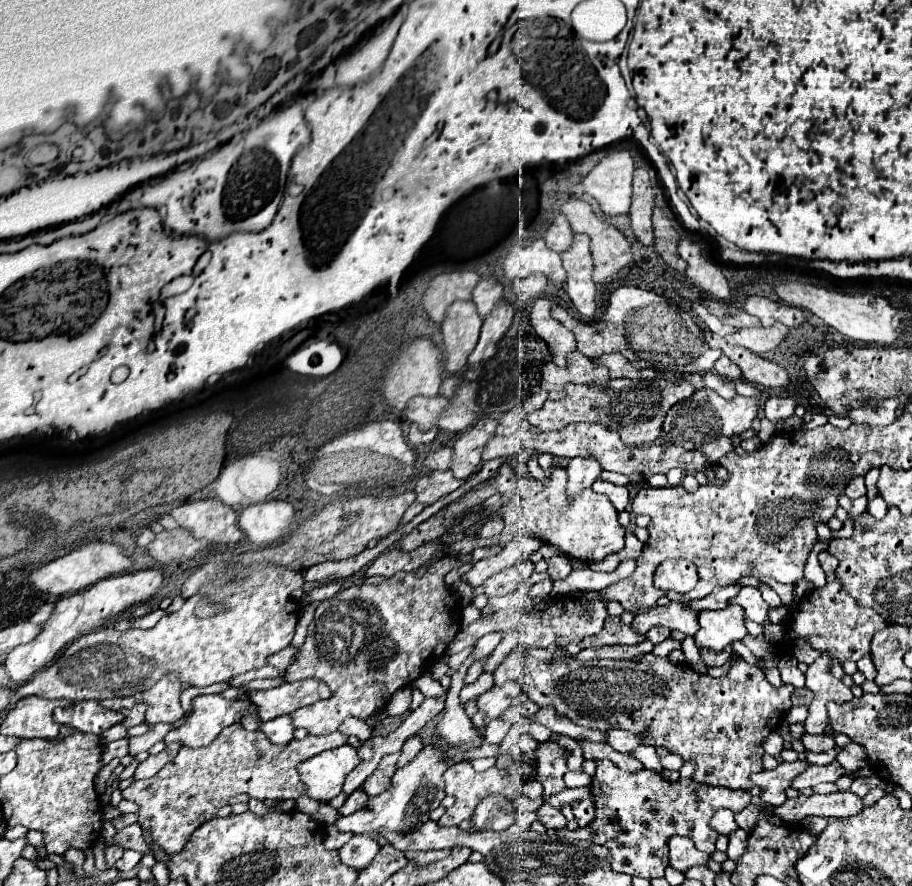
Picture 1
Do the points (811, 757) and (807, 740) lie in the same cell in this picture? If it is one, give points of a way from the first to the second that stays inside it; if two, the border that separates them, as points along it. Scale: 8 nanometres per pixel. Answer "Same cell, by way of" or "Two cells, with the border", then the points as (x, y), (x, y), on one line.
Two cells, with the border (806, 751), (821, 753), (837, 747)

